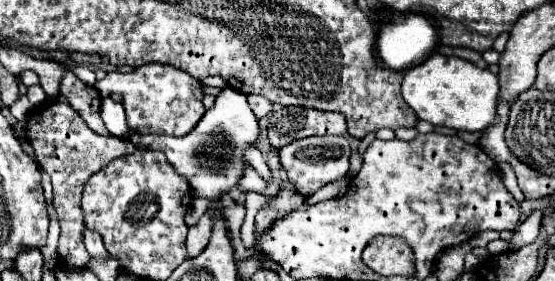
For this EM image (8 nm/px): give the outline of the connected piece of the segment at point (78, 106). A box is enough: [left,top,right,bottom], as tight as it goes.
[60,72,110,134]

